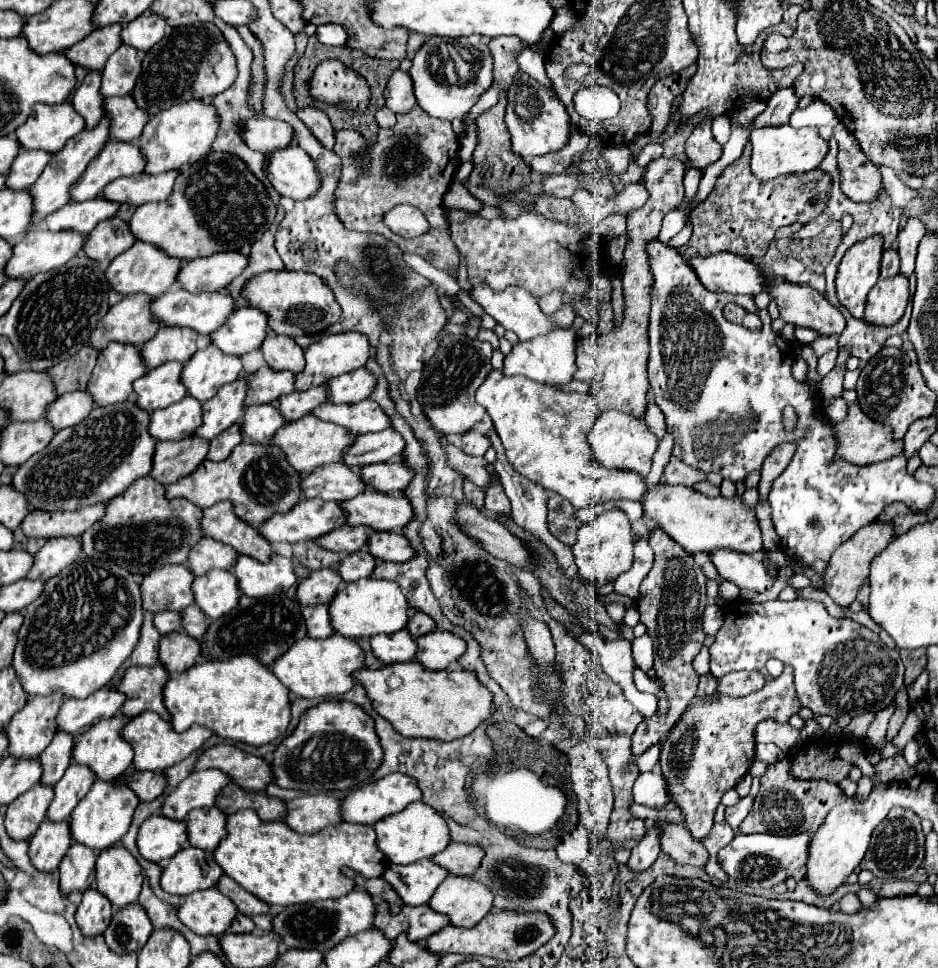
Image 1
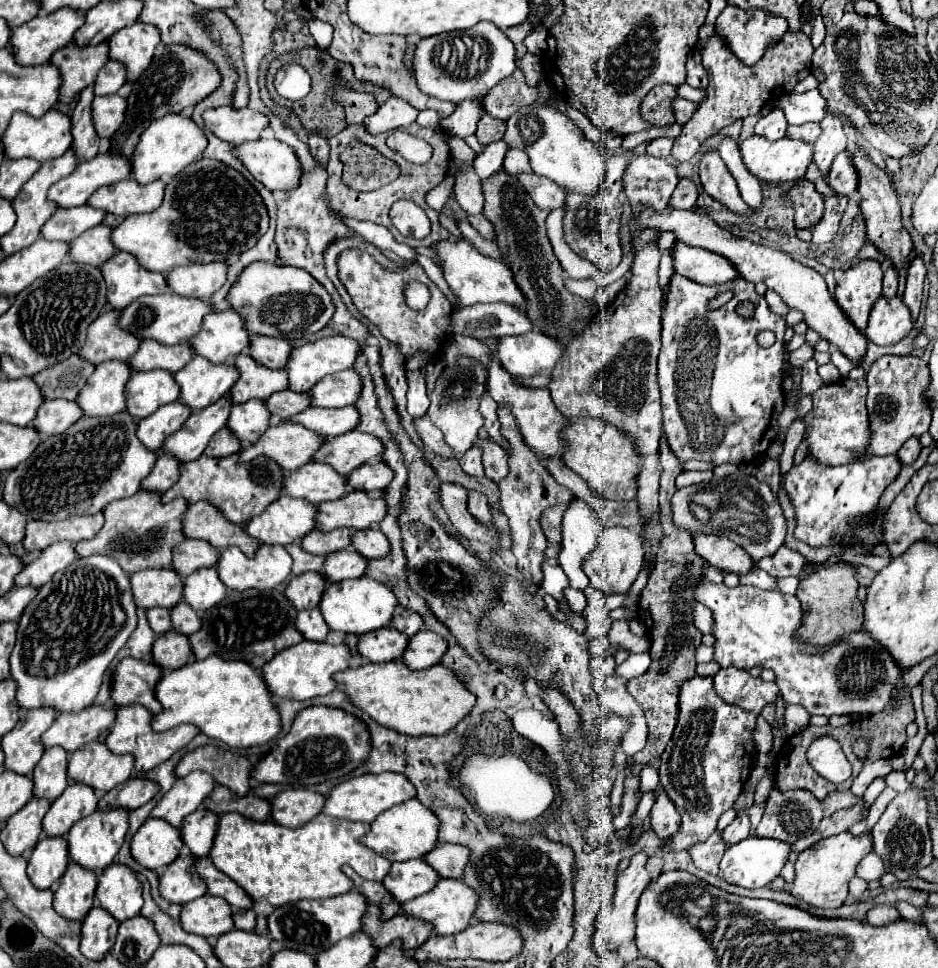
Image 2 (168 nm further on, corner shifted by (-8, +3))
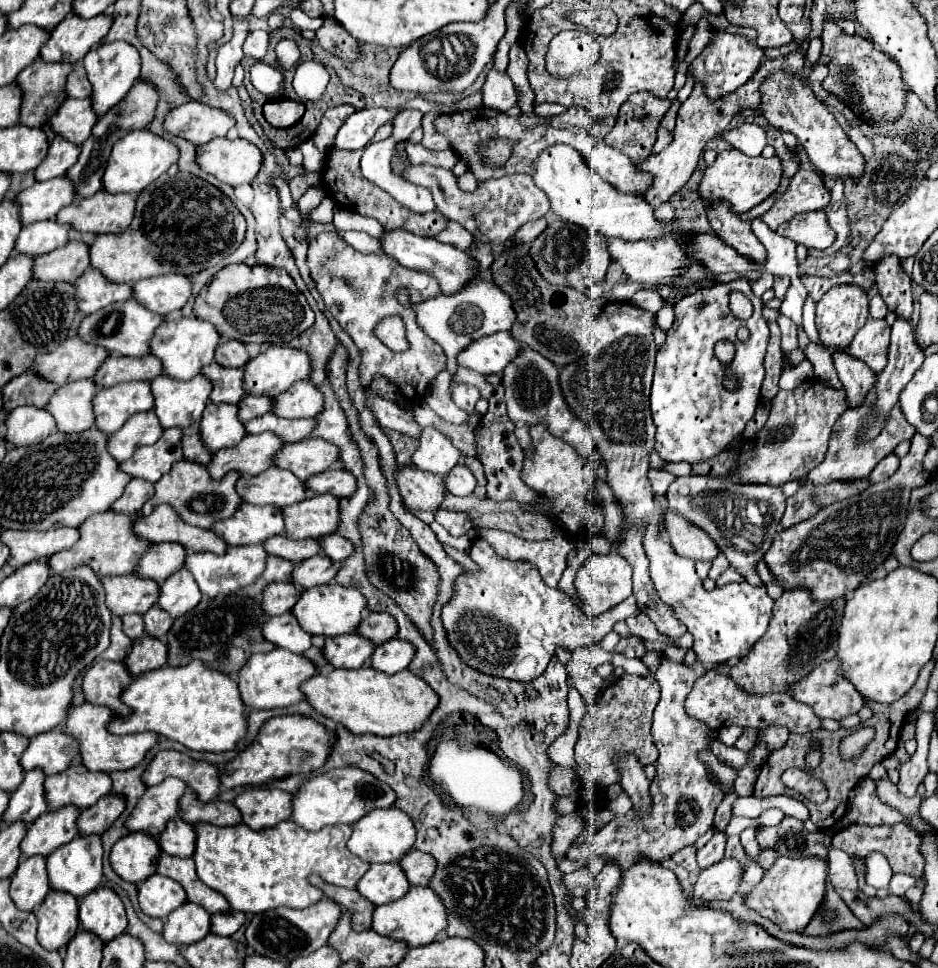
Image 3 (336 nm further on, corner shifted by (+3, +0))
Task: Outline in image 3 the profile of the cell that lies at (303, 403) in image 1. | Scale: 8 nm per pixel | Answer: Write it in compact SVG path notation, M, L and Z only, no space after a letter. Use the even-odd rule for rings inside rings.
M247 394L247 398L243 398L239 402L239 418L245 424L251 418L259 418L259 416L271 412L271 406L273 406L273 400L271 398L261 398L261 396Z

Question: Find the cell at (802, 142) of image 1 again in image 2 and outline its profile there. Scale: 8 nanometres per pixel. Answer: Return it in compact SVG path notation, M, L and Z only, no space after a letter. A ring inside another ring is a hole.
M758 135L748 137L742 145L740 145L740 153L742 153L742 161L746 165L746 169L764 185L782 185L786 181L794 181L804 177L814 151L810 143L804 141L792 141L792 139L780 139L780 141L768 141L768 139L760 139Z

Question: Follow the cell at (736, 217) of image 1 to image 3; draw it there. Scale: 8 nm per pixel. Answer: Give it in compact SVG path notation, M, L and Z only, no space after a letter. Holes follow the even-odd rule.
M823 210L801 212L801 214L793 216L791 220L787 220L785 224L781 224L777 228L777 234L785 236L797 244L803 244L807 248L817 248L817 250L831 246L835 240L835 232L829 228Z

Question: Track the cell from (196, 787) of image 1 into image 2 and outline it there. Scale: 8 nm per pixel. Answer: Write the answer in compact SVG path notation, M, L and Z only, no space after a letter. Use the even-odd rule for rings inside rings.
M192 771L192 775L186 775L174 781L172 789L164 793L164 797L156 803L150 817L164 819L176 829L180 829L182 819L200 807L200 803L204 801L204 795L208 795L212 787L214 787L214 781L208 773Z

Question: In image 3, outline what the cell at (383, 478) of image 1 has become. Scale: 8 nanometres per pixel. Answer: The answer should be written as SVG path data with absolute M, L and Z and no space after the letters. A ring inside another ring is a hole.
M331 468L327 472L321 472L315 478L309 478L305 484L311 492L333 494L337 498L347 498L357 490L357 478L343 468Z

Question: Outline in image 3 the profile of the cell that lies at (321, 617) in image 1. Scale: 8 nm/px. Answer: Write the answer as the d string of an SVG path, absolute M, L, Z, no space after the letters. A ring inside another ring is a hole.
M291 612L267 618L263 626L263 636L275 646L287 648L295 654L303 654L311 646L311 634L299 626L297 618Z

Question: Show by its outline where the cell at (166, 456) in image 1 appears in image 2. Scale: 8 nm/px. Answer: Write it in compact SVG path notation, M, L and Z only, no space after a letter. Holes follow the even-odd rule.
M164 455L158 457L154 469L150 471L148 477L144 477L140 487L146 491L156 491L156 493L168 491L168 487L172 487L172 483L176 483L176 479L180 477L178 467L180 463L176 463L176 459L164 459Z

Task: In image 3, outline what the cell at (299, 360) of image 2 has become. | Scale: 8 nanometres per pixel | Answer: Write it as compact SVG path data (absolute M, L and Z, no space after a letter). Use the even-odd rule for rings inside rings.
M273 346L245 364L245 390L255 396L275 398L293 382L309 380L313 366L311 354L299 348Z

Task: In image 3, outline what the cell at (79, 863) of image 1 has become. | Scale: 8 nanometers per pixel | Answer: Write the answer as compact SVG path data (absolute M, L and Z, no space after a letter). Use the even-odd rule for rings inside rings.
M49 892L37 910L37 918L37 938L41 946L45 946L47 950L59 950L77 932L77 898L69 898L69 894Z

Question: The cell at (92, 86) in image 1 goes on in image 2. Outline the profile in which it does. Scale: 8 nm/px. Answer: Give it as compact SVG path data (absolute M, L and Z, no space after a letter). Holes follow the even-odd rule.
M92 87L84 89L80 93L80 101L72 113L72 151L78 161L94 159L98 153L98 135L92 127L92 115L90 115L90 103L92 103Z

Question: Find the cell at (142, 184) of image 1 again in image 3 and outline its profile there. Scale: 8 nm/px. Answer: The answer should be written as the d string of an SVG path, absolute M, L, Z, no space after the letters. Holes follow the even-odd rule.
M99 190L89 198L77 198L57 214L57 222L71 224L79 232L123 232L133 220L137 196Z

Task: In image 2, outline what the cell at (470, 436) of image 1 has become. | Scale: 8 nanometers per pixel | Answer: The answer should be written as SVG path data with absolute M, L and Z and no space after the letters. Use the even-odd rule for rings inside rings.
M474 445L472 449L468 449L462 457L460 457L460 465L464 469L466 475L482 479L484 477L484 467L482 467L482 453L480 449Z

